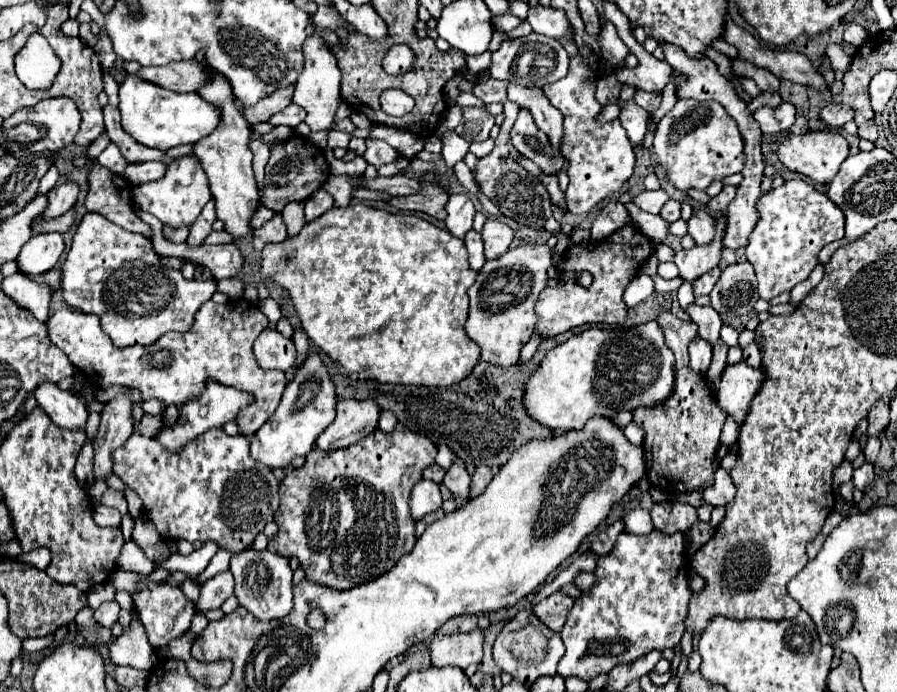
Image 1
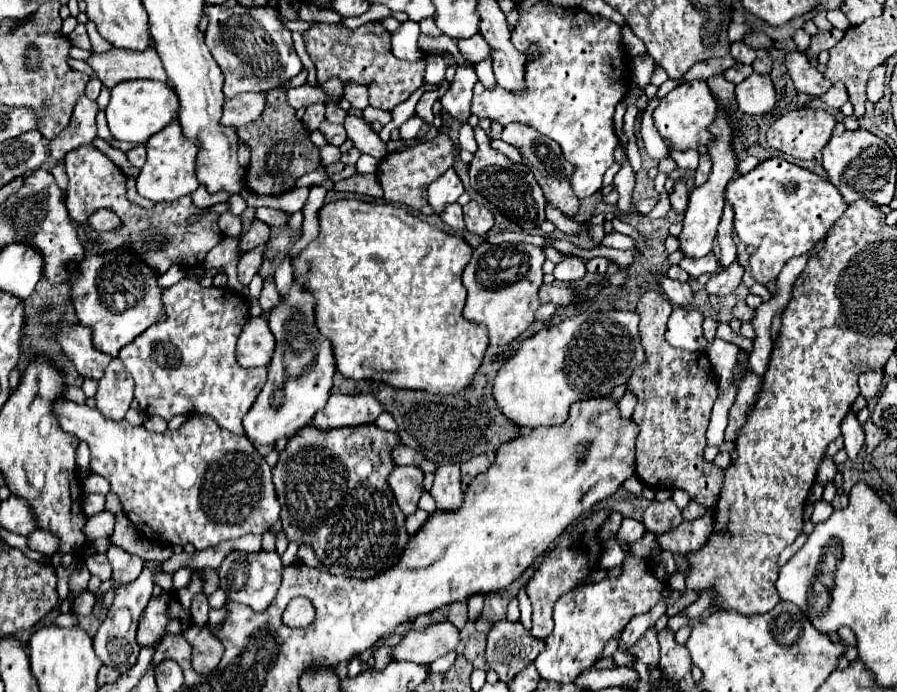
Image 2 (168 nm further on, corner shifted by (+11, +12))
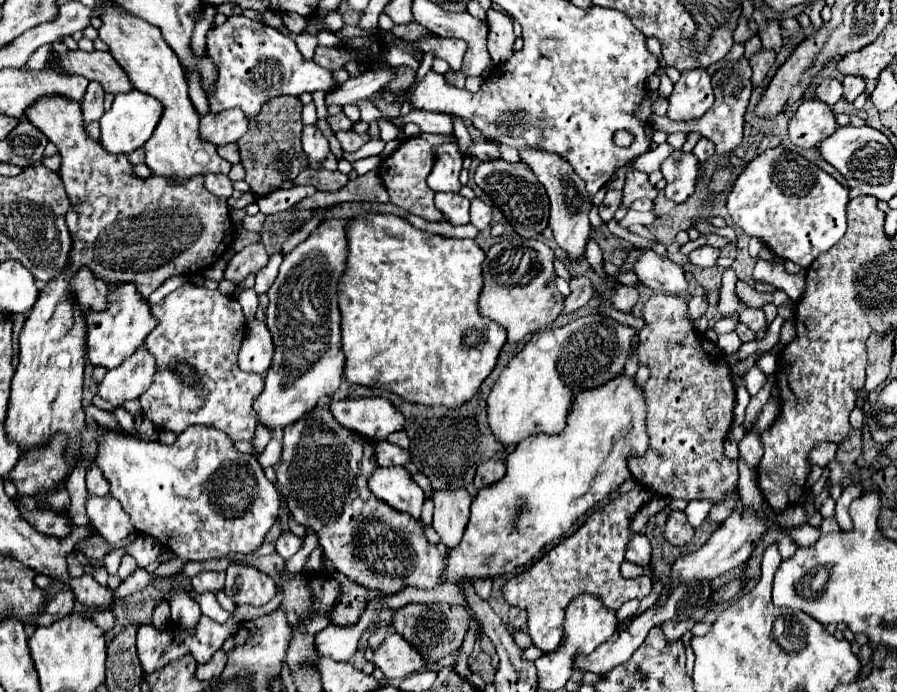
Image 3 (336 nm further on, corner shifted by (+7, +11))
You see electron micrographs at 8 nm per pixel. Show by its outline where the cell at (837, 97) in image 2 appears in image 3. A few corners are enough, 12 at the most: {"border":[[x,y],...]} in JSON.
{"border":[[860,76],[844,78],[844,100],[854,102],[866,90]]}

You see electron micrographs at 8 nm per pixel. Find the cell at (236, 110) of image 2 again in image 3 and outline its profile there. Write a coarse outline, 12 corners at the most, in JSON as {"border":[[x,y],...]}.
{"border":[[208,112],[200,118],[200,140],[236,142],[248,130],[244,114]]}

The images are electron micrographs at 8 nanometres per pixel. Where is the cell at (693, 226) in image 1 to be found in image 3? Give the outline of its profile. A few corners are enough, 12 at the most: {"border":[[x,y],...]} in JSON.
{"border":[[672,152],[660,164],[668,200],[694,194],[698,158]]}

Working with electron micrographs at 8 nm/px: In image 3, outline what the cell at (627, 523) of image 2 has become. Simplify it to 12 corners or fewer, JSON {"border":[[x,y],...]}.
{"border":[[632,538],[626,560],[640,568],[650,566],[650,540]]}

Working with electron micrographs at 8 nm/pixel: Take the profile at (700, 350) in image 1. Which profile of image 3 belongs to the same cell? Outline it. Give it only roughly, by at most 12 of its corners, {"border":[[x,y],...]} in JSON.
{"border":[[704,296],[688,300],[690,320],[702,316],[708,308]]}

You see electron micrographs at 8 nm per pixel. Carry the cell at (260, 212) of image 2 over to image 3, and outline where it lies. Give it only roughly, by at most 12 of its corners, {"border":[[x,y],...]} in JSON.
{"border":[[378,172],[350,180],[338,192],[316,192],[298,208],[342,202],[388,202]]}

